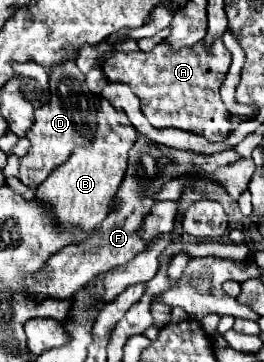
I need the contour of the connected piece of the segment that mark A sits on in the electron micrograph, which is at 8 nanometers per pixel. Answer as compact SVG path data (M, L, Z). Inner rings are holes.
M220 37L208 49L204 49L204 41L200 41L188 51L174 51L162 41L148 53L114 53L102 65L108 81L124 83L138 95L142 113L150 125L204 135L208 141L224 141L228 133L236 129L236 117L226 111L218 93L228 67L230 53Z

